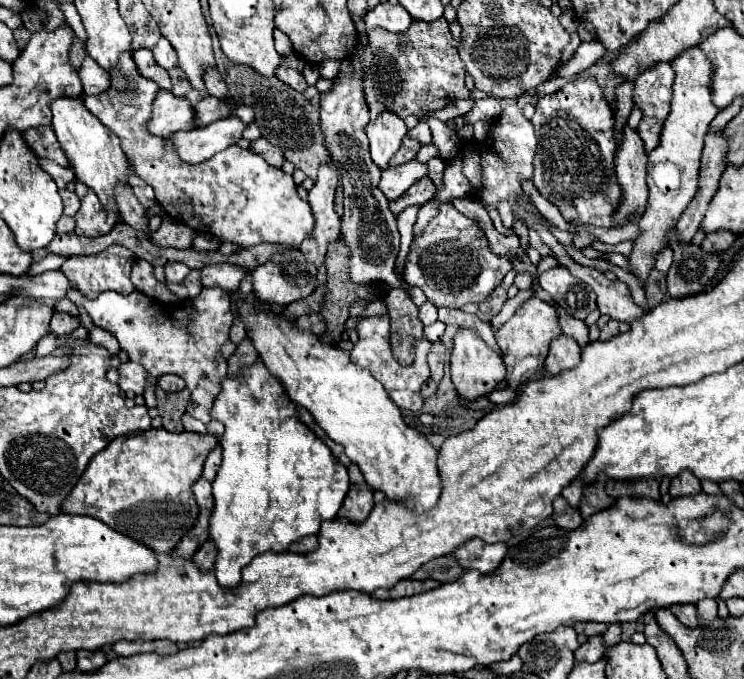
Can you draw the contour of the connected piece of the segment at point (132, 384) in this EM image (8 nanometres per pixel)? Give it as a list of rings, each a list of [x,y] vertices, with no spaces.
[[[125,362],[117,370],[119,370],[119,388],[123,392],[143,394],[143,386],[147,380],[147,372],[143,366],[139,366],[135,362]]]

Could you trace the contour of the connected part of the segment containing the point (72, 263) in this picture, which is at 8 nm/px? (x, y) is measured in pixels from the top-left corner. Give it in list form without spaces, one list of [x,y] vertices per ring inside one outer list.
[[[109,246],[105,252],[95,254],[95,256],[71,256],[71,258],[67,258],[67,262],[61,266],[61,272],[87,298],[97,298],[105,290],[115,290],[119,294],[131,294],[135,290],[135,286],[129,280],[133,262],[135,262],[135,256],[131,250],[127,250],[123,246]]]

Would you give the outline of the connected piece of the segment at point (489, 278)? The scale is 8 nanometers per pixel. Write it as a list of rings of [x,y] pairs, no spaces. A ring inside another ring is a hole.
[[[441,202],[437,216],[411,242],[403,280],[409,286],[421,288],[427,300],[439,308],[461,308],[467,302],[483,302],[511,268],[513,264],[507,256],[491,252],[483,230],[471,218],[457,212],[453,204]]]

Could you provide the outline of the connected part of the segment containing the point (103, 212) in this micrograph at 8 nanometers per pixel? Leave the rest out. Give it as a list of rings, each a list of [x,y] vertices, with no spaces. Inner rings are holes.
[[[93,190],[87,192],[85,198],[81,198],[81,208],[75,214],[75,234],[97,238],[113,230],[113,226],[119,222],[119,214],[115,210],[107,210],[97,194]]]

